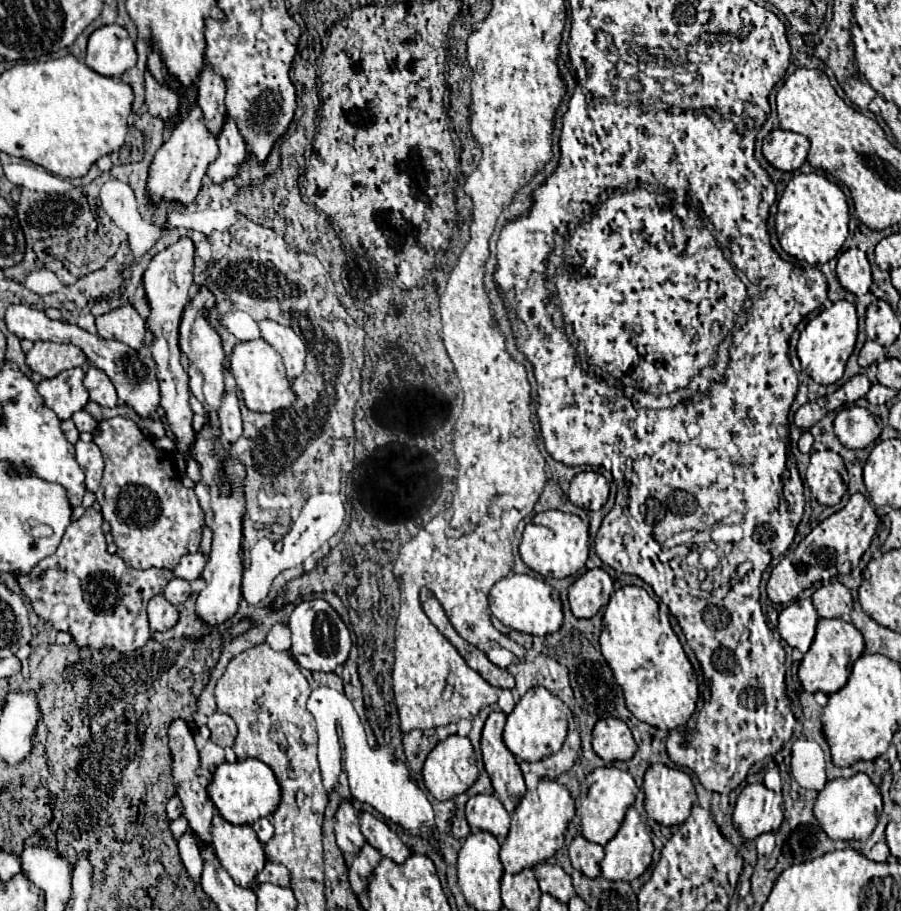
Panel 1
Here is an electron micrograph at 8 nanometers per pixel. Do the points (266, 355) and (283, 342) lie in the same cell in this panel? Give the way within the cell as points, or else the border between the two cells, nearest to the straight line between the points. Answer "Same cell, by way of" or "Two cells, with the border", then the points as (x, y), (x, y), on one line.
Two cells, with the border (261, 338), (269, 343), (271, 347), (274, 347), (275, 351), (279, 352), (287, 377), (291, 381)

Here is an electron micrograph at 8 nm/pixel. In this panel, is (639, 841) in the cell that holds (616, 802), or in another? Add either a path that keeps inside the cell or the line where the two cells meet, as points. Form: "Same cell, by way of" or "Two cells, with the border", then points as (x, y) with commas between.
Two cells, with the border (604, 846), (615, 837), (623, 824), (629, 807), (633, 806)

